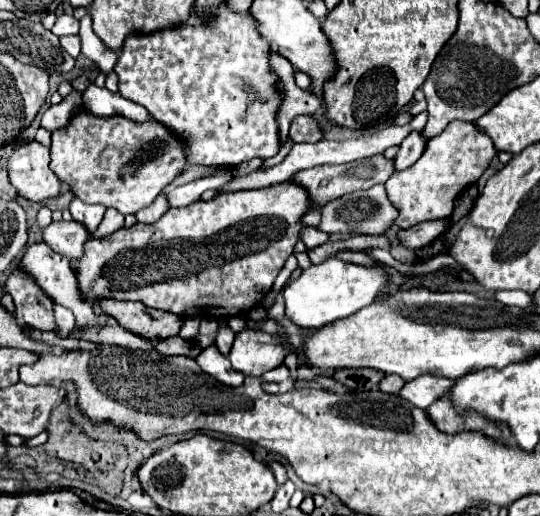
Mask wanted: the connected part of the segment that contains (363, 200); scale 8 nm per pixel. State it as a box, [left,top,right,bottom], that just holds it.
[316,185,396,235]

